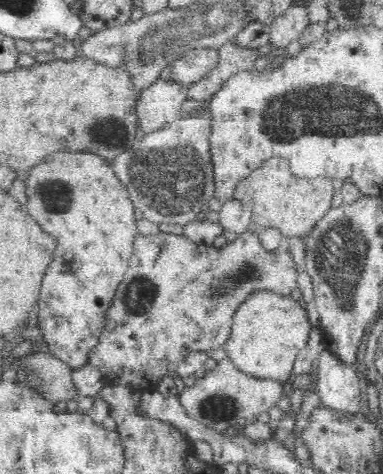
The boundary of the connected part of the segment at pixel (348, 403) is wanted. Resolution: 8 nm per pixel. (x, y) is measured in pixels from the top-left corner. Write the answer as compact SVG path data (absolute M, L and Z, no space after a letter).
M325 349L318 357L317 394L323 406L330 409L359 413L362 398L359 378L352 364Z

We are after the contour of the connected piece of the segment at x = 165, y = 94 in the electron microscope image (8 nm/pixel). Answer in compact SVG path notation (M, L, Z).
M161 78L143 89L135 108L139 135L156 132L178 119L185 96L182 86Z

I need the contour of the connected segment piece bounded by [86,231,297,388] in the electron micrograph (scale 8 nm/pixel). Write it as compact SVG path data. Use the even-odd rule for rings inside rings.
M159 231L157 234L138 234L134 239L135 247L128 262L128 268L118 284L110 304L104 312L104 324L94 342L94 346L86 352L86 364L95 366L105 378L124 387L141 387L160 381L165 376L172 376L177 370L177 364L190 350L212 351L223 347L231 332L233 312L252 288L264 288L278 293L296 291L295 263L284 246L278 252L266 252L259 248L254 235L240 235L235 241L221 249L206 243L193 243L188 237ZM186 262L192 262L188 268ZM196 270L202 272L194 276ZM156 272L166 278L158 280ZM150 282L156 288L154 300L150 304Z

